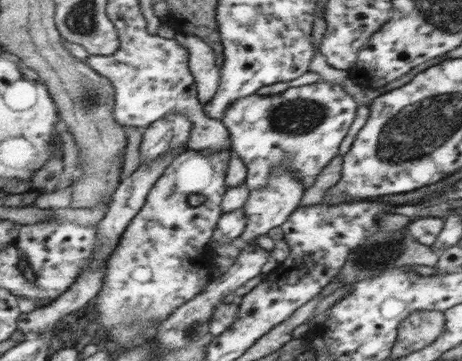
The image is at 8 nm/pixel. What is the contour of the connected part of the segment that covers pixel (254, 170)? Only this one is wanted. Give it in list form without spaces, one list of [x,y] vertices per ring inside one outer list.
[[[320,80],[309,85],[289,87],[278,95],[244,97],[232,103],[221,121],[231,132],[233,153],[243,158],[244,164],[247,165],[246,186],[250,189],[266,187],[271,180],[271,169],[282,165],[290,169],[296,177],[300,177],[300,181],[304,181],[304,185],[309,188],[316,183],[322,169],[342,151],[343,139],[350,131],[358,111],[358,103],[342,89],[340,84]]]

